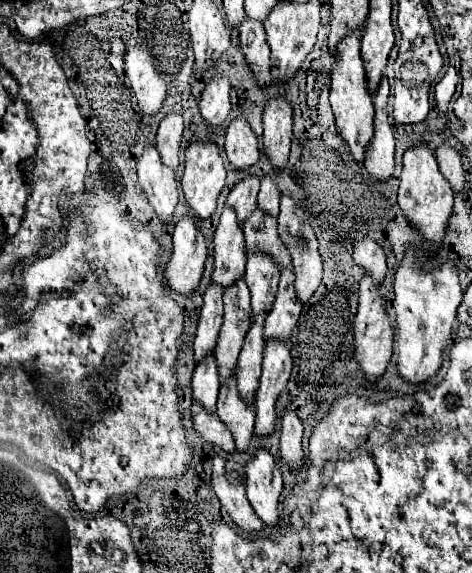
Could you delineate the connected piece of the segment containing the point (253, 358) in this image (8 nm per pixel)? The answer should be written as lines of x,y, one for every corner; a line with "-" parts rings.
261,313
255,317
251,329
247,331
245,345
239,353
237,363
237,381
239,381
239,393
245,401
253,401
255,391
259,387
261,377
261,363
263,363
263,349
265,349
265,337
263,337
263,325
265,325
267,313

